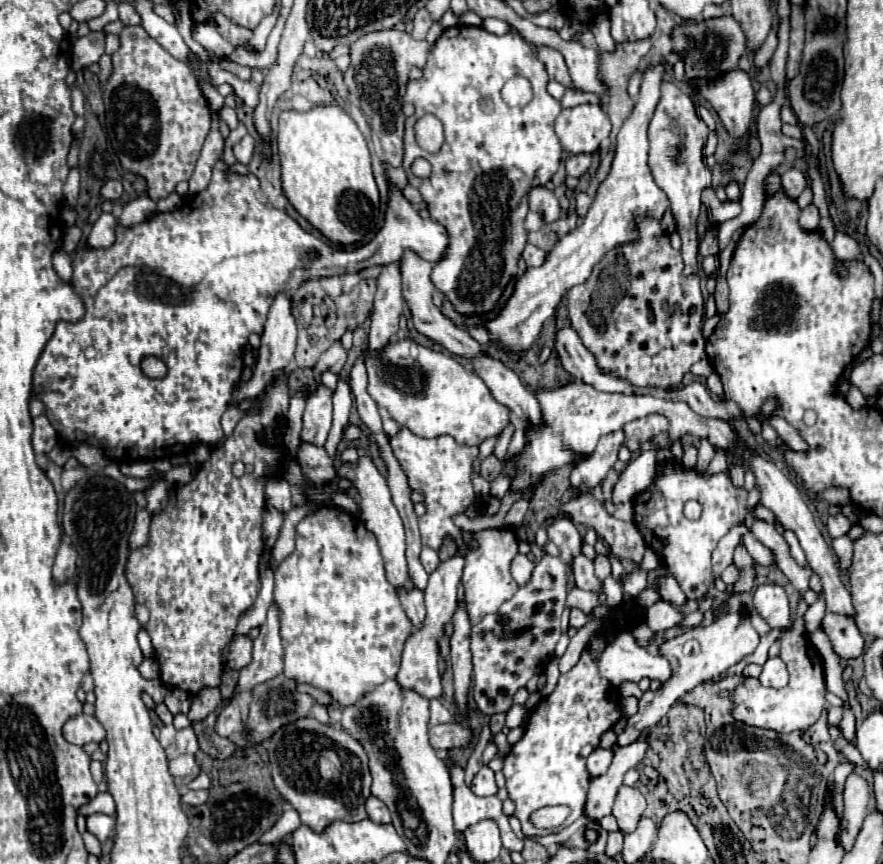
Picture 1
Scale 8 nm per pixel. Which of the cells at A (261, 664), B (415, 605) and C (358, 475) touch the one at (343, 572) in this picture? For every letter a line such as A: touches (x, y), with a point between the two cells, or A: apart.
A: touches (280, 634)
B: touches (405, 613)
C: touches (381, 555)

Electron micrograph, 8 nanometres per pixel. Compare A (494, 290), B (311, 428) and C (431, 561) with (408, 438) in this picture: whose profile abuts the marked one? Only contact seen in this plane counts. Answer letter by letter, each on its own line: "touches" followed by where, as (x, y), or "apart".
A: apart
B: apart
C: touches (431, 547)

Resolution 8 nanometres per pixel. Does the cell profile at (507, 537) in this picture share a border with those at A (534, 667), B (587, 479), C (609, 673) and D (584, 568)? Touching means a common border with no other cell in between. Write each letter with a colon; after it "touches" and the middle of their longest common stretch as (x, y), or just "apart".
A: touches (497, 609)
B: apart
C: apart
D: apart

